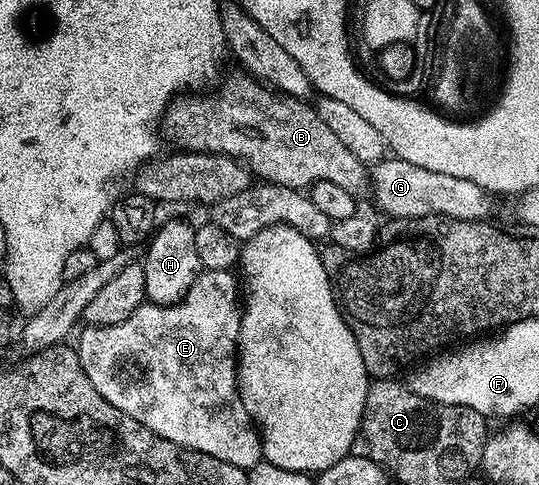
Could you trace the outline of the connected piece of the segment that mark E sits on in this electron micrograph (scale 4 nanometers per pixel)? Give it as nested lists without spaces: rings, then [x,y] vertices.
[[[202,270],[197,280],[191,285],[191,289],[177,303],[169,303],[166,307],[161,307],[157,303],[144,302],[139,309],[135,309],[135,313],[131,313],[131,317],[127,317],[127,321],[119,321],[115,325],[96,325],[86,326],[86,331],[78,337],[75,342],[75,350],[79,361],[83,365],[83,373],[87,373],[87,377],[91,381],[91,385],[95,385],[95,389],[99,389],[99,393],[107,401],[111,401],[111,405],[115,405],[115,409],[122,415],[130,415],[135,417],[135,421],[139,421],[147,429],[151,429],[159,437],[163,437],[167,441],[171,441],[180,447],[186,447],[192,451],[199,453],[207,453],[207,457],[215,457],[219,461],[227,461],[227,465],[235,465],[236,467],[244,467],[246,469],[262,462],[261,453],[261,436],[256,427],[253,425],[252,417],[247,413],[247,409],[243,405],[241,395],[237,392],[237,369],[235,366],[235,356],[237,354],[237,338],[239,337],[239,329],[241,328],[242,308],[239,306],[239,291],[233,288],[232,270],[228,271],[207,271]]]

